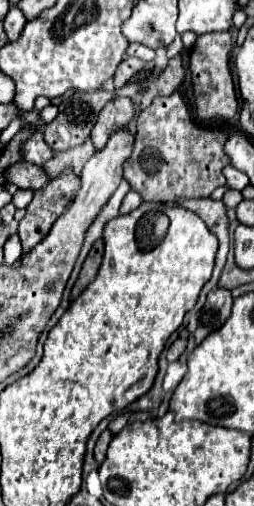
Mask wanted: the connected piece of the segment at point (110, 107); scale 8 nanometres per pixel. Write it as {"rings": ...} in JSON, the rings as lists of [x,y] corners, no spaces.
{"rings":[[[116,98],[116,100],[108,102],[102,108],[98,122],[92,130],[92,142],[94,142],[96,150],[102,150],[106,146],[108,138],[112,136],[112,132],[126,128],[132,118],[134,118],[134,106],[132,106],[130,98]]]}

